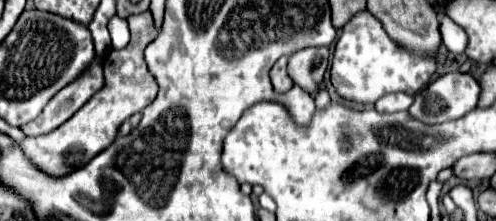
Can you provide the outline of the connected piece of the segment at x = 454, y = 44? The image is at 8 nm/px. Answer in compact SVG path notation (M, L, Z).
M443 18L441 20L441 36L443 36L443 44L447 46L449 52L453 54L463 54L467 48L467 34L461 26L457 26L451 18Z

